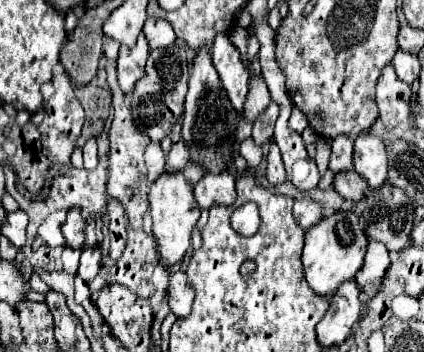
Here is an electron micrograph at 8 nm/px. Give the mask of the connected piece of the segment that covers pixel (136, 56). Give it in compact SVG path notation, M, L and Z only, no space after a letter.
M142 34L136 40L134 48L126 48L126 44L120 46L120 54L118 54L118 82L120 82L120 88L126 94L132 92L134 84L142 78L148 52L150 52L150 48L148 48L148 42L146 42L146 38Z

